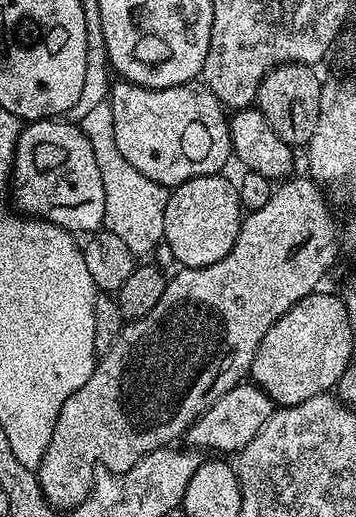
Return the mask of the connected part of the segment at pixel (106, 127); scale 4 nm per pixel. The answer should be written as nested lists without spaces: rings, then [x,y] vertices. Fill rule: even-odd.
[[[103,101],[86,113],[78,122],[85,132],[89,144],[93,144],[93,152],[97,156],[97,168],[101,168],[101,184],[105,184],[105,216],[103,226],[113,232],[134,252],[136,256],[154,255],[159,242],[163,241],[165,232],[165,204],[169,193],[168,187],[159,182],[149,180],[117,148],[117,140],[113,140],[113,108],[110,101]]]

